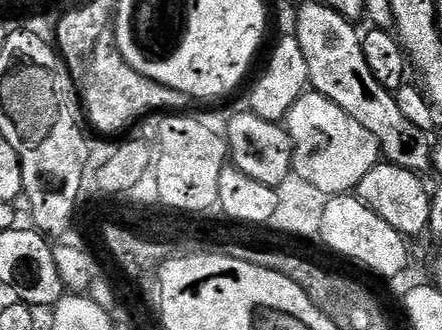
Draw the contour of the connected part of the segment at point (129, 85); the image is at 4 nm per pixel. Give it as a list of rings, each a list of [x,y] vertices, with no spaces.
[[[105,31],[98,39],[93,49],[93,58],[89,61],[89,70],[85,73],[85,89],[83,85],[83,113],[90,126],[93,124],[101,133],[117,133],[127,128],[132,121],[133,125],[162,111],[185,111],[188,105],[191,105],[191,99],[183,95],[183,91],[155,83],[150,77],[135,71],[135,67],[123,59],[114,45],[112,32]]]

